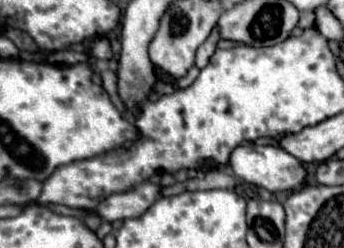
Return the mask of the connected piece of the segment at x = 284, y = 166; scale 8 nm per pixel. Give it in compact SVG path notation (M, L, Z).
M255 143L239 145L231 153L229 167L243 181L253 183L257 187L263 187L263 189L267 189L271 193L283 193L283 191L299 189L307 179L307 171L301 165L301 161L295 159L291 153L287 153L287 151L279 149L279 147L273 147L273 145L255 145Z

